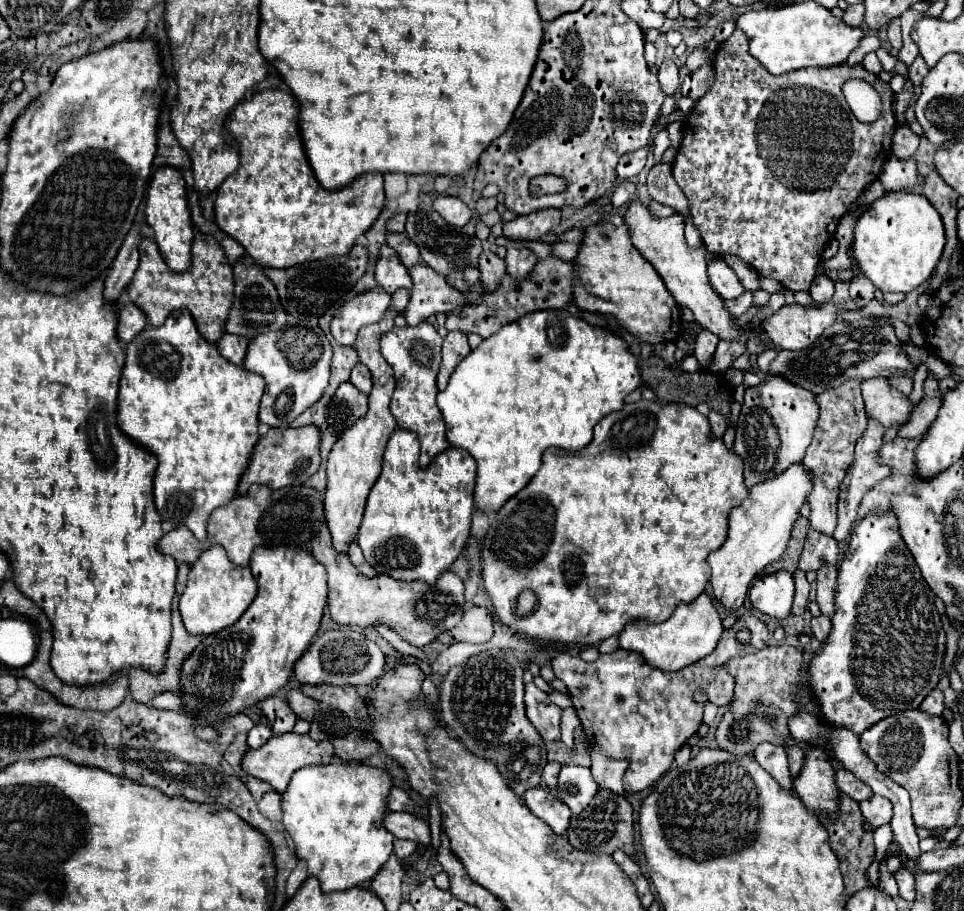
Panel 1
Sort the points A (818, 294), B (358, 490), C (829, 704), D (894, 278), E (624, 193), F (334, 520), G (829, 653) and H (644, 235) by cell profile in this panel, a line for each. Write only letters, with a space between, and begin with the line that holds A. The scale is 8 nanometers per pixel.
A
B F
C G
D
E
H

